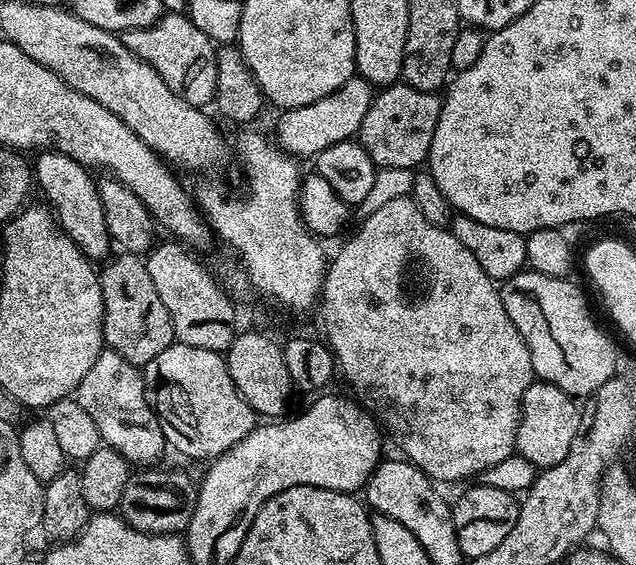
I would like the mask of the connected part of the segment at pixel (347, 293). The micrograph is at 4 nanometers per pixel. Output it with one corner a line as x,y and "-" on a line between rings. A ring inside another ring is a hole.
410,196
391,198
383,202
363,223
359,231
336,252
330,259
327,275
323,277
323,292
319,314
323,317
325,341
335,355
337,370
347,377
351,385
350,393
354,395
360,406
379,423
386,437
399,445
399,450
406,461
419,467
428,478
436,483
463,482
466,478
474,479
485,468
493,468
493,464
501,464
509,455
516,453
515,437
519,427
519,409
523,403
525,392
531,383
536,381
533,360
529,356
529,348
517,332
513,320
509,320
509,312
505,312
505,304
499,295
496,279
485,276
481,264
477,264
473,252
451,235
450,229
429,224
425,216
421,216
421,208

